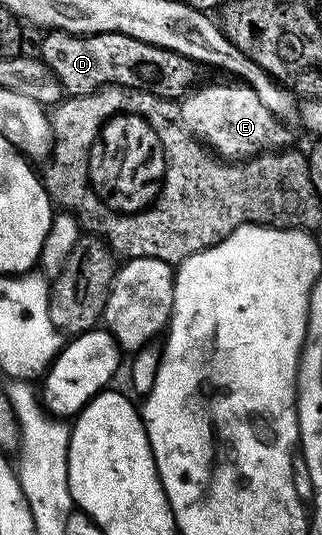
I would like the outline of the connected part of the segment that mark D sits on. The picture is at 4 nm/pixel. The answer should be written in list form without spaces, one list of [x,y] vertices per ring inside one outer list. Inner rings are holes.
[[[49,30],[45,35],[48,36],[40,43],[39,58],[52,70],[69,96],[114,86],[152,91],[164,99],[176,101],[193,90],[197,82],[198,67],[192,60],[117,31],[101,35],[72,35],[68,31]]]

